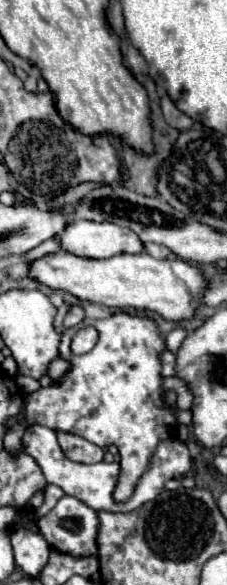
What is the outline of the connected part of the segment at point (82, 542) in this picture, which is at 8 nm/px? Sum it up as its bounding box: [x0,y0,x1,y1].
[39,496,99,558]

